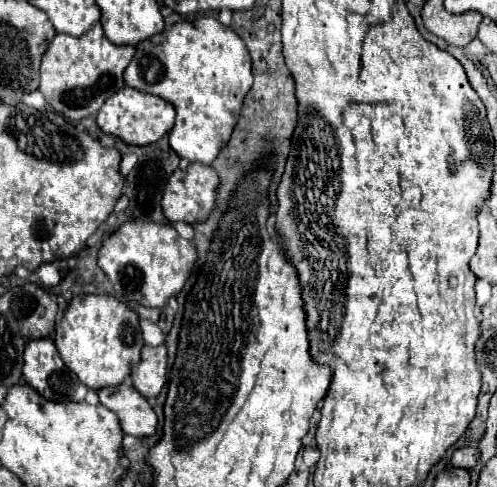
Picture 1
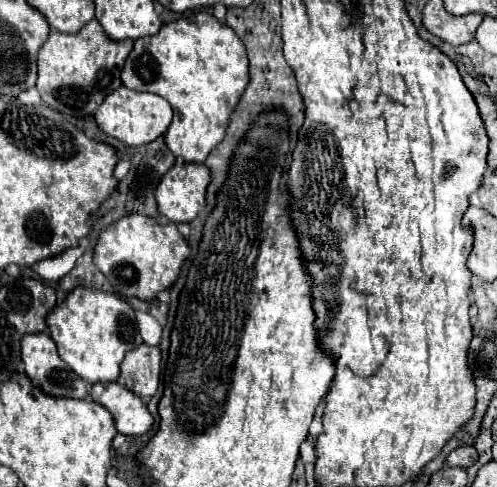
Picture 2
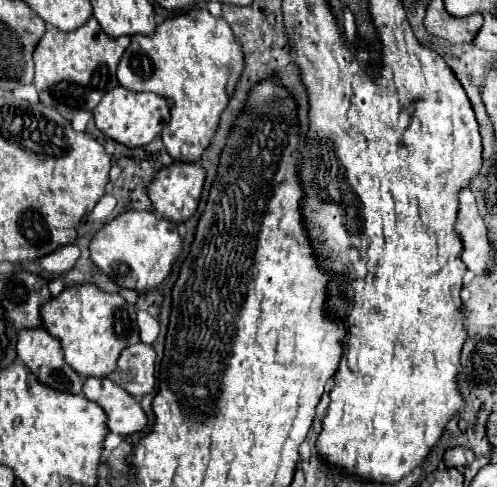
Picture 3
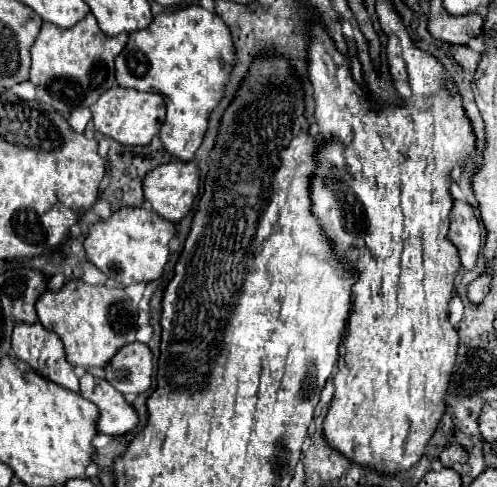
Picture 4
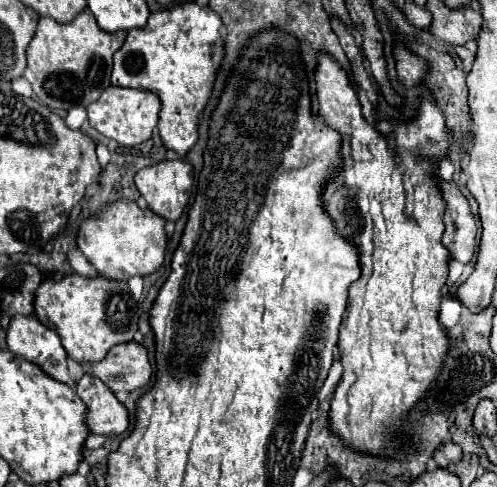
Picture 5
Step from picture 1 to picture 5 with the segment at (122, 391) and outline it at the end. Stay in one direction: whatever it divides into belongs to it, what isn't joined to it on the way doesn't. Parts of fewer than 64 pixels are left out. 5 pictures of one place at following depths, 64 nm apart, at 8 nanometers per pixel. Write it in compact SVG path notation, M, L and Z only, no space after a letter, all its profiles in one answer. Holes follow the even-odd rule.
M84 374L78 380L76 394L86 404L86 426L92 434L122 434L128 428L128 412L116 396L96 378Z

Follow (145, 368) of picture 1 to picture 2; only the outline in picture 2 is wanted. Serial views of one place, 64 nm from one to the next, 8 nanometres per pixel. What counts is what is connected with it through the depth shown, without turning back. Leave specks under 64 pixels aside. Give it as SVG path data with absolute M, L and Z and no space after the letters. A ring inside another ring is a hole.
M140 344L126 352L120 364L120 380L142 400L150 400L158 390L160 380L160 348Z

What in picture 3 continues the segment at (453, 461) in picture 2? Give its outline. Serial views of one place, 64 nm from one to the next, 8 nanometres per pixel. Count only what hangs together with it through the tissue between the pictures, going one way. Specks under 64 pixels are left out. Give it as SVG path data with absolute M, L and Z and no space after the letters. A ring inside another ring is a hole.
M454 446L454 448L448 448L444 454L446 468L464 468L464 466L472 464L472 460L474 460L474 452L470 448Z

